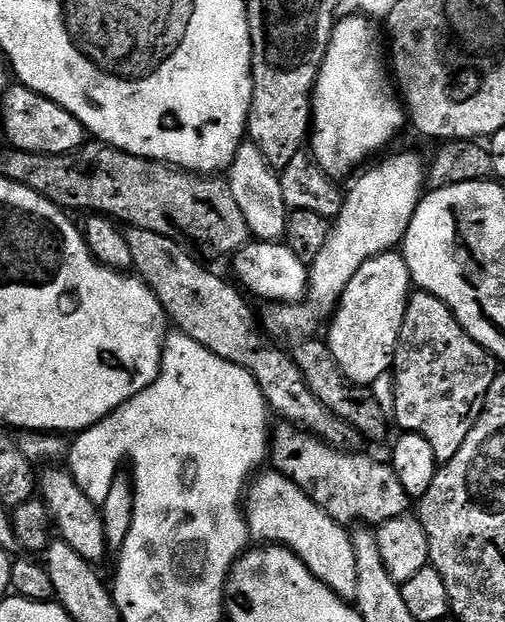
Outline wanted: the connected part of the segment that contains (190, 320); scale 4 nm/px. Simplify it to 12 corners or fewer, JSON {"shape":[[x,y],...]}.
{"shape":[[132,226],[134,274],[178,330],[246,369],[280,420],[343,449],[351,426],[263,343],[234,282]]}

